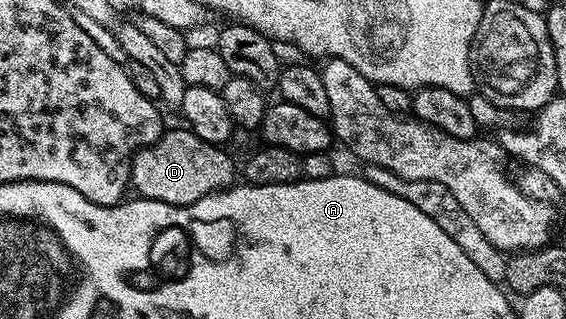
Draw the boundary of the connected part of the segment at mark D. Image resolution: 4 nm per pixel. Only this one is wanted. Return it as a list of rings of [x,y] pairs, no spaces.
[[[166,130],[155,142],[140,147],[129,162],[129,181],[140,198],[186,207],[216,191],[224,191],[234,182],[233,159],[224,146],[208,143],[194,131]]]

